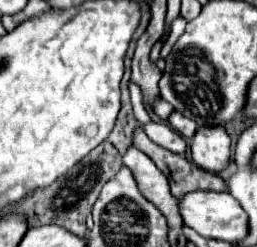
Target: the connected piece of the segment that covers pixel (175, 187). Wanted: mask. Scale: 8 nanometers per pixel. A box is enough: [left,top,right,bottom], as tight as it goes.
[134,127,228,197]

